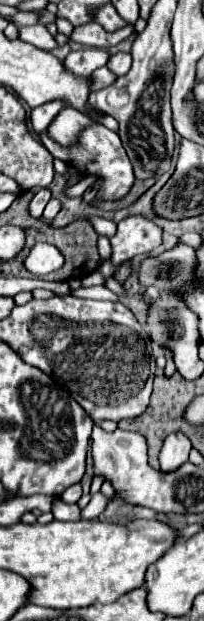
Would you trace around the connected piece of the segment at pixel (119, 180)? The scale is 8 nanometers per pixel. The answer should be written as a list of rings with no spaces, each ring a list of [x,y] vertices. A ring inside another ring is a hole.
[[[99,123],[89,125],[89,127],[79,135],[79,143],[77,143],[75,147],[63,149],[61,145],[55,145],[55,143],[47,137],[47,133],[41,135],[41,143],[47,147],[47,151],[49,151],[53,157],[57,157],[57,159],[61,159],[61,161],[73,165],[79,173],[83,173],[83,177],[85,177],[85,175],[91,175],[91,173],[103,177],[103,185],[101,185],[101,189],[99,189],[99,197],[101,197],[101,199],[121,199],[121,197],[129,191],[129,187],[131,187],[133,179],[135,179],[133,169],[131,169],[131,163],[129,163],[129,157],[127,157],[123,145],[121,145],[117,133],[109,131],[107,127],[103,127],[103,125],[99,125]]]

